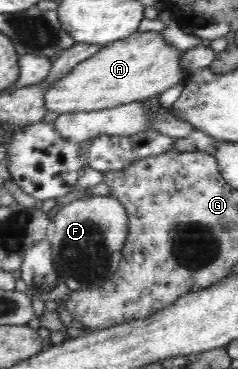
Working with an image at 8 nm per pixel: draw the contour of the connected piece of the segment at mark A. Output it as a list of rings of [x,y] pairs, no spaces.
[[[138,30],[126,39],[103,46],[94,56],[82,60],[66,76],[53,82],[44,91],[44,108],[60,115],[66,112],[94,112],[152,99],[182,80],[182,74],[178,72],[178,60],[180,50],[166,46],[162,34]]]

